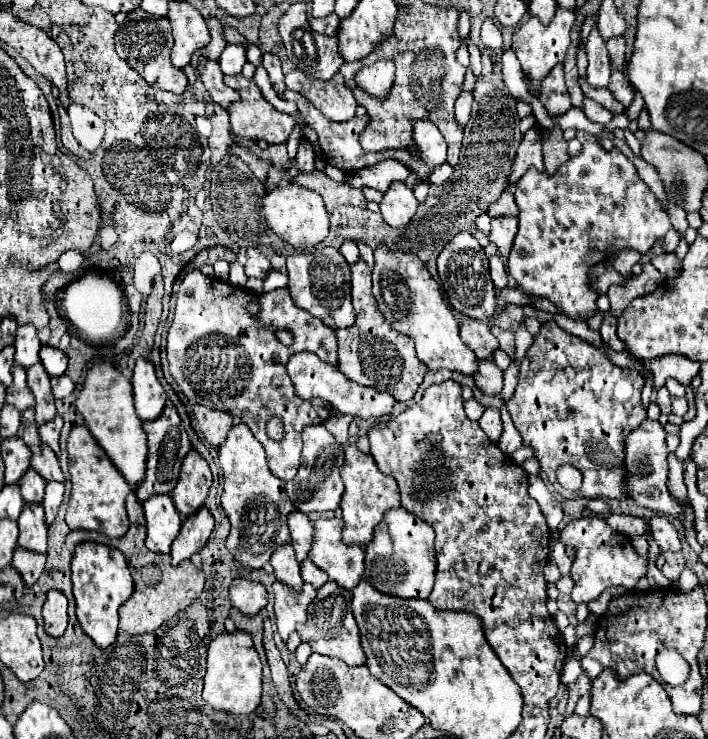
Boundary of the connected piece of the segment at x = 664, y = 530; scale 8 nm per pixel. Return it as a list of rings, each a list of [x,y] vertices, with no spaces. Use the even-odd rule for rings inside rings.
[[[654,516],[648,520],[648,534],[650,538],[660,546],[660,550],[680,550],[680,538],[678,538],[678,532],[676,528],[664,518],[664,516]]]

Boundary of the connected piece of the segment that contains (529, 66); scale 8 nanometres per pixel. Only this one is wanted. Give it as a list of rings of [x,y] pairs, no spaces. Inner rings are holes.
[[[556,6],[554,18],[550,20],[548,26],[544,26],[536,16],[530,16],[528,22],[524,22],[512,36],[512,50],[518,56],[524,74],[530,76],[530,84],[528,90],[538,96],[538,88],[540,88],[540,80],[558,64],[564,60],[566,50],[570,46],[570,30],[574,24],[574,10],[564,10],[562,6]]]

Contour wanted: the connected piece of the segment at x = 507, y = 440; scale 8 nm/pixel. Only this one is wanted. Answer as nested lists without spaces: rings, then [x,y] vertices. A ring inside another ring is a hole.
[[[505,401],[502,402],[500,415],[503,422],[503,432],[498,442],[498,447],[506,455],[511,455],[523,445],[523,440],[511,420]]]

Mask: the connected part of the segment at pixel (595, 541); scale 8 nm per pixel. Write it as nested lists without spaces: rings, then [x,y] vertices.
[[[588,516],[588,518],[578,518],[572,520],[564,526],[560,532],[560,542],[564,546],[570,546],[576,550],[576,558],[572,564],[572,580],[574,580],[574,590],[572,590],[572,600],[576,604],[584,602],[588,604],[590,600],[596,600],[606,588],[610,586],[624,586],[632,590],[636,582],[646,574],[646,558],[640,558],[632,546],[632,540],[626,534],[620,534],[612,530],[604,518],[600,516]]]

